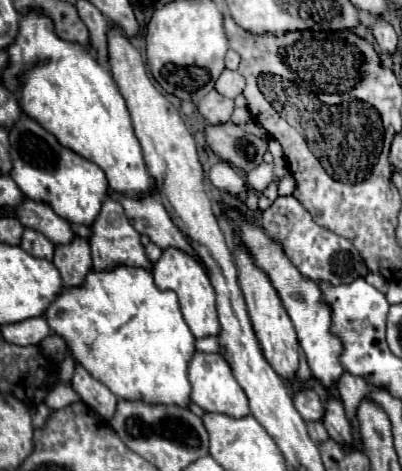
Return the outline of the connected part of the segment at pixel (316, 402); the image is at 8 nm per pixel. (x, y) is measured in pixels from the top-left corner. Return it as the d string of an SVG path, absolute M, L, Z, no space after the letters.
M301 389L293 397L293 403L305 421L321 421L321 417L325 415L325 409L321 409L323 403L313 389Z

